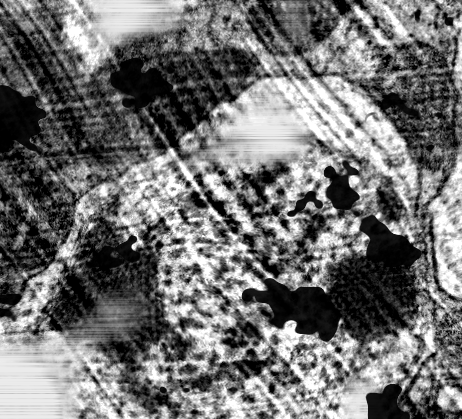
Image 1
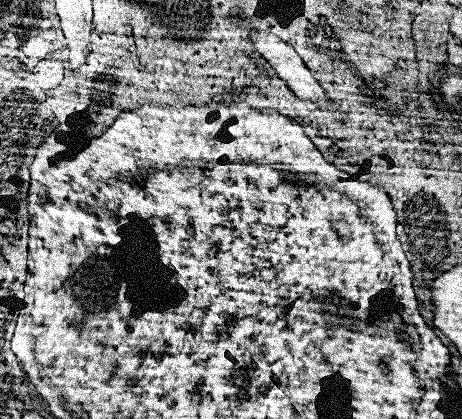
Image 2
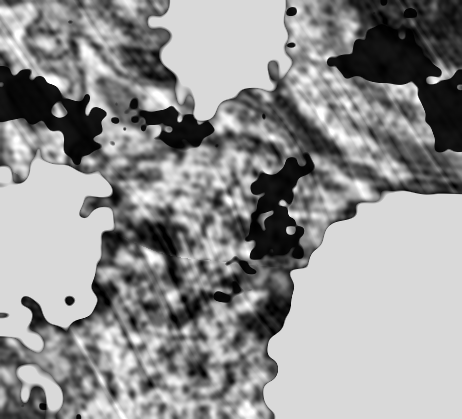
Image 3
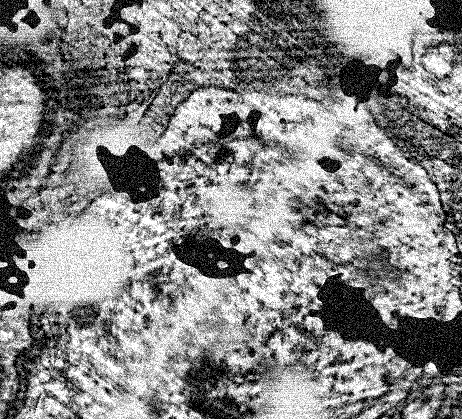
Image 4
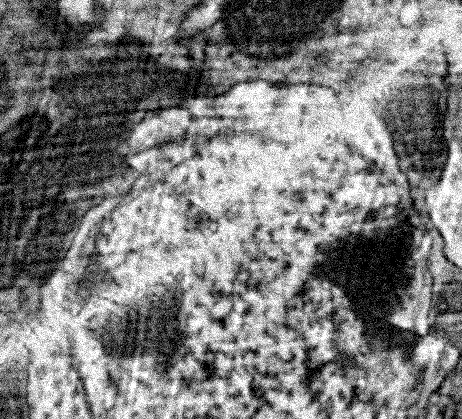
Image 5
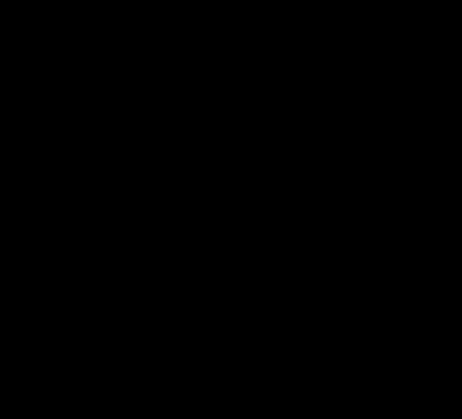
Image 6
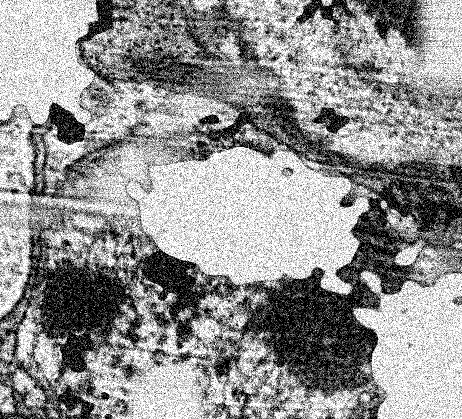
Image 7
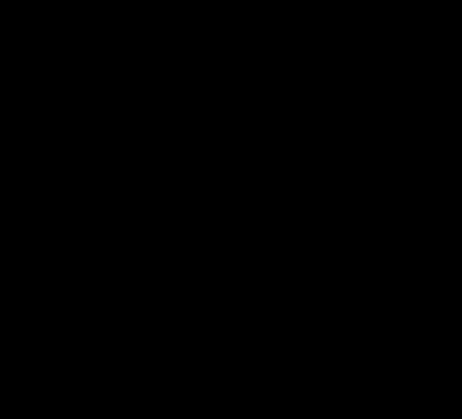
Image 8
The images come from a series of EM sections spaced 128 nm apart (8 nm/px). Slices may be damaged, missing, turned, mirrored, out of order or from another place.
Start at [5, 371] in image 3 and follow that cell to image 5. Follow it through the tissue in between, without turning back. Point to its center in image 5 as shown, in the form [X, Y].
[439, 417]

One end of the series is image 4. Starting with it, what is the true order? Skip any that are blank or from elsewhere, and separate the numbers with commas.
4, 2, 5, 1, 7, 3

